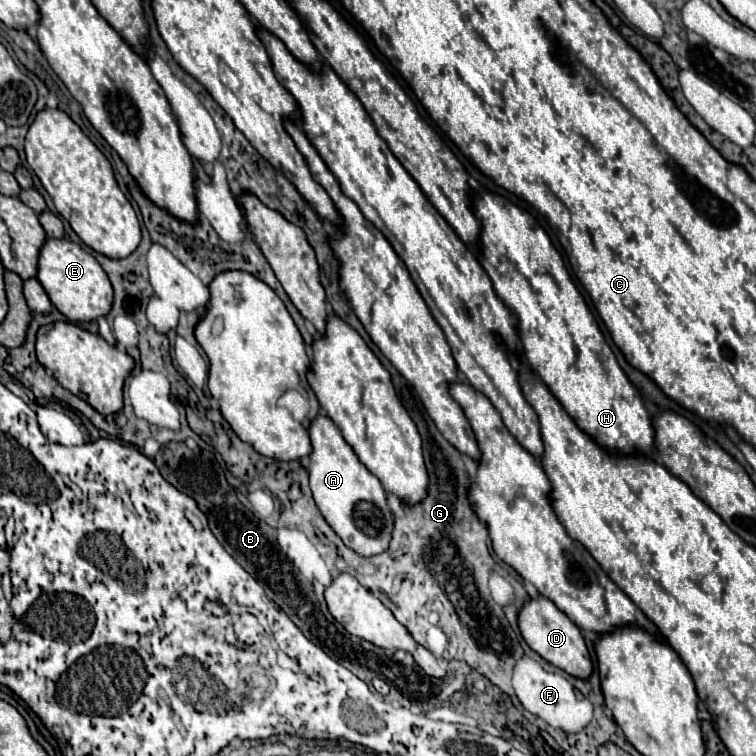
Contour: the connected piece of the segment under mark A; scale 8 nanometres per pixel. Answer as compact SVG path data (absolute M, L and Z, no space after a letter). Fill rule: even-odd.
M319 414L315 420L311 420L309 438L313 448L307 468L309 486L323 518L335 530L335 534L357 554L373 556L385 552L391 540L393 516L379 478L363 466L363 462L345 442L341 430L329 420L329 416Z

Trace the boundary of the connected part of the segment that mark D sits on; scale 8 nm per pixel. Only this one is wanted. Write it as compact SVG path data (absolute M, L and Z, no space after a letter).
M545 596L529 598L517 614L517 626L521 630L523 640L541 658L545 658L547 662L551 662L553 666L565 670L567 674L571 674L575 678L589 678L591 676L593 662L589 658L589 650L585 646L581 630L563 612L559 612L551 600L547 600Z

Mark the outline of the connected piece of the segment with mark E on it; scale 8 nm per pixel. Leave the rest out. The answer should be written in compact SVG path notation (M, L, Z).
M67 238L45 242L39 254L37 280L45 288L53 306L71 322L97 320L99 316L107 316L113 306L113 288L99 262L79 244Z

